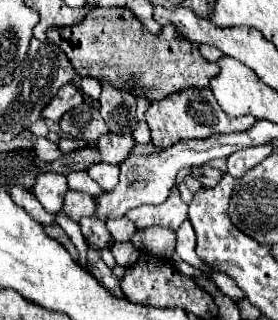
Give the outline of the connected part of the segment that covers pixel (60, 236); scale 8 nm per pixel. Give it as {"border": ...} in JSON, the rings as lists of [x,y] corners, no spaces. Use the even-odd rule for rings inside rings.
{"border":[[[44,225],[44,233],[46,233],[48,237],[52,237],[52,239],[56,239],[58,243],[62,243],[62,245],[68,249],[68,253],[74,257],[74,261],[78,261],[78,251],[76,251],[76,247],[72,245],[72,241],[68,239],[68,235],[66,235],[58,225]]]}

